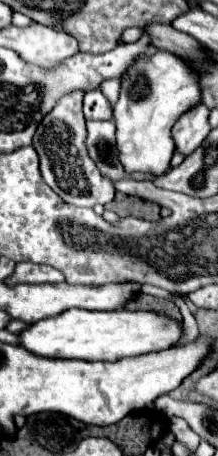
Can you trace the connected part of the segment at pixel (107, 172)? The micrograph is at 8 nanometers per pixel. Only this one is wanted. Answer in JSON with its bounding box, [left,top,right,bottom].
[85,122,155,180]

